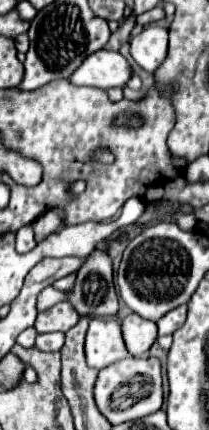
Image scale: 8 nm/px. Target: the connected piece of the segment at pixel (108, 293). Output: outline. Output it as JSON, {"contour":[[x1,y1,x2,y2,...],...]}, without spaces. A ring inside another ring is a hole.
{"contour":[[95,248,95,252,91,252,85,258,83,268,77,272,77,280,75,280,73,290,63,292,63,290,57,290,53,286,47,286,37,298,37,310,45,312,47,308,51,308,51,306,55,306,57,302,63,302,63,300,73,304,73,308,81,316,85,316,85,314,91,314,91,316,115,316,117,314,119,300,117,300,117,292,115,292,115,286,113,286,113,268,111,268,111,258,109,258,107,252]]}

